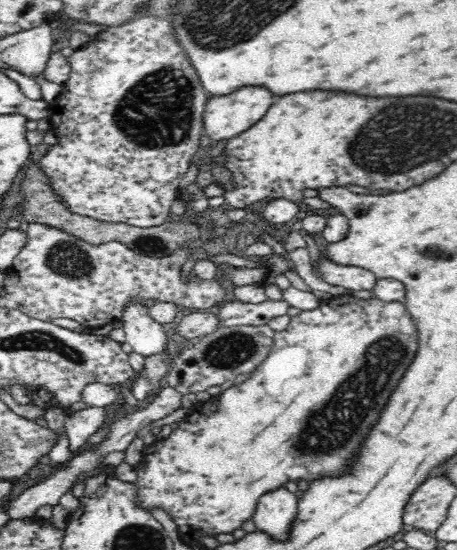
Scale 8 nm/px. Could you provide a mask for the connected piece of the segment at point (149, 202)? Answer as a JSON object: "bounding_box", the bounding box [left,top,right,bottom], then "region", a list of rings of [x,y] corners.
{"bounding_box":[37,16,210,229],"region":[[[140,16],[124,25],[104,28],[103,31],[90,38],[86,45],[75,50],[68,58],[68,62],[71,68],[69,77],[63,84],[62,92],[49,105],[48,119],[58,142],[37,163],[40,170],[50,178],[52,182],[50,188],[64,200],[67,212],[72,212],[75,216],[90,217],[96,221],[109,223],[121,222],[143,229],[160,226],[173,219],[170,206],[174,200],[180,200],[182,194],[178,186],[184,180],[188,168],[194,164],[194,156],[200,155],[205,146],[200,142],[200,138],[204,134],[203,112],[210,96],[203,89],[194,67],[186,58],[186,53],[182,52],[182,47],[178,45],[178,41],[174,40],[170,21],[158,16]]]}

